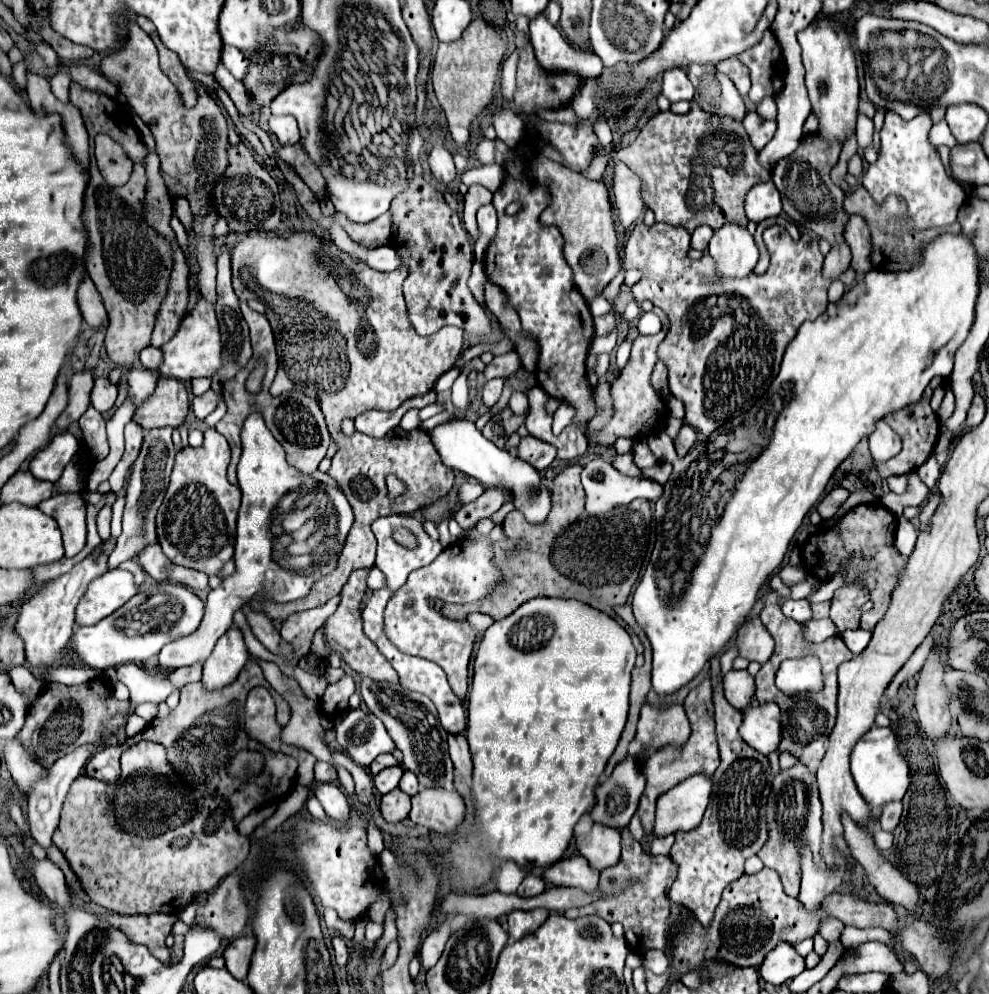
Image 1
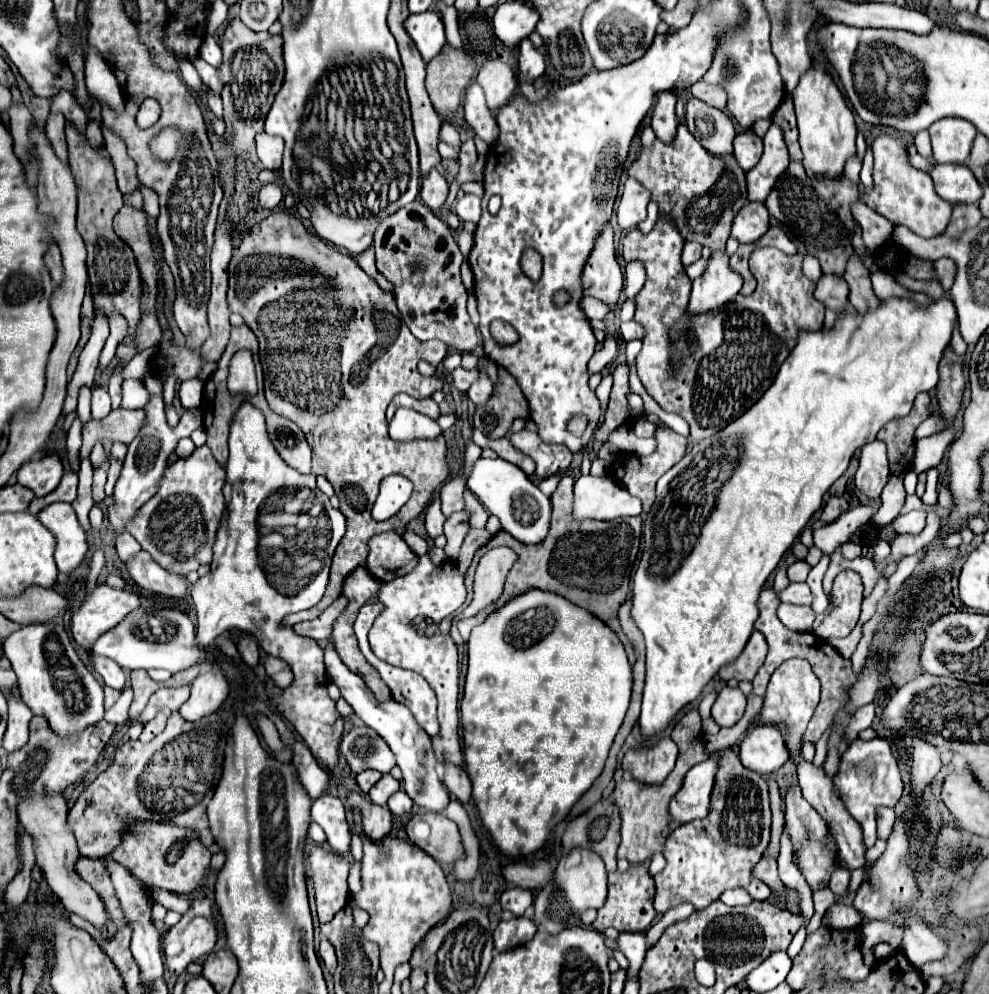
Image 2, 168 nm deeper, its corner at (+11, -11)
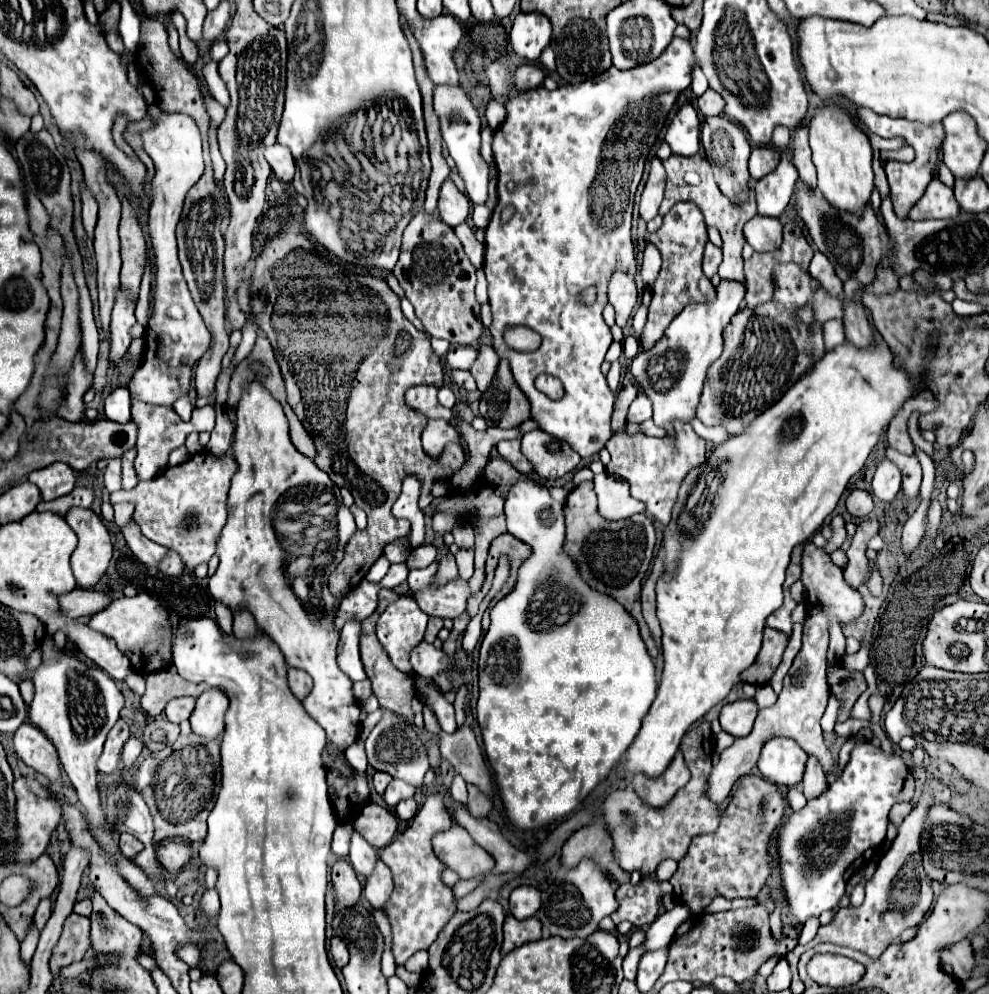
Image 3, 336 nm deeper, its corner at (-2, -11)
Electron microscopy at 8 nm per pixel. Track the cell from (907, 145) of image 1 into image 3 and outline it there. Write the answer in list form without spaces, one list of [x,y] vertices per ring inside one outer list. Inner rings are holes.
[[[933,179],[925,195],[917,201],[917,205],[911,209],[911,219],[951,219],[953,215],[959,215],[959,203],[955,201],[953,189],[943,185],[939,179]]]

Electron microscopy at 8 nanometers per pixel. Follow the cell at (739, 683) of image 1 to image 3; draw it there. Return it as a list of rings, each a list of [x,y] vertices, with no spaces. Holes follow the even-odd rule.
[[[735,701],[727,703],[719,715],[719,723],[725,733],[733,737],[745,737],[751,733],[755,717],[757,717],[757,705],[753,701]]]

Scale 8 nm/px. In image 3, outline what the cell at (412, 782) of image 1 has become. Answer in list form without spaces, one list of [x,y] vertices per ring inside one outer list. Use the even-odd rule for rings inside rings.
[[[415,799],[401,801],[401,803],[395,807],[395,815],[397,815],[399,819],[403,819],[403,821],[413,819],[413,817],[415,817],[415,813],[417,813],[417,803],[415,803]]]

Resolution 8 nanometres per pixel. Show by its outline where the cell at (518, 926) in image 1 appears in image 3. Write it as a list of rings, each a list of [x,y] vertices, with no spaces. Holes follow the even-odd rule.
[[[509,915],[505,919],[503,933],[505,933],[505,939],[503,939],[501,951],[509,953],[515,947],[521,947],[521,945],[525,945],[529,941],[541,939],[541,923],[539,923],[537,917],[529,917],[529,919],[519,921],[519,919],[515,919],[515,917]]]

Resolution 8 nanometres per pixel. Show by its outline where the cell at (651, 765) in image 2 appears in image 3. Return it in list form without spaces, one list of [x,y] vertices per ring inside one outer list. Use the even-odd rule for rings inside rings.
[[[679,751],[661,777],[649,779],[643,773],[637,773],[631,783],[633,783],[633,789],[639,795],[639,799],[643,799],[651,807],[663,807],[673,799],[673,795],[681,787],[685,787],[687,781],[689,781],[689,769]]]

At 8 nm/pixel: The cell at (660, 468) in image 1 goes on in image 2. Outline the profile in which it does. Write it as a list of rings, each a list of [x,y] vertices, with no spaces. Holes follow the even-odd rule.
[[[668,427],[664,429],[656,429],[656,441],[658,441],[658,447],[652,455],[648,457],[636,457],[636,455],[620,455],[612,467],[614,475],[624,483],[624,487],[632,493],[632,495],[638,495],[642,505],[644,505],[644,511],[648,513],[652,503],[654,503],[654,487],[656,487],[656,481],[668,471],[672,469],[686,453],[686,437],[670,431]]]

